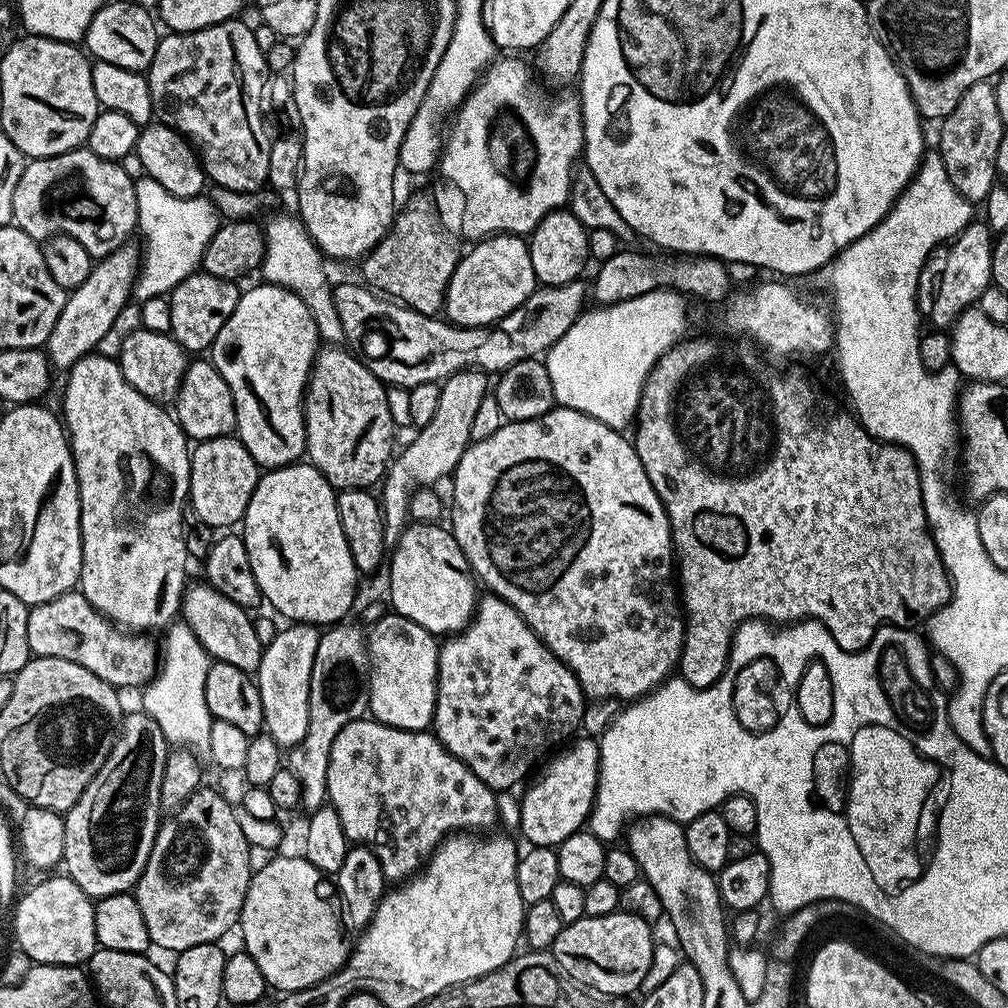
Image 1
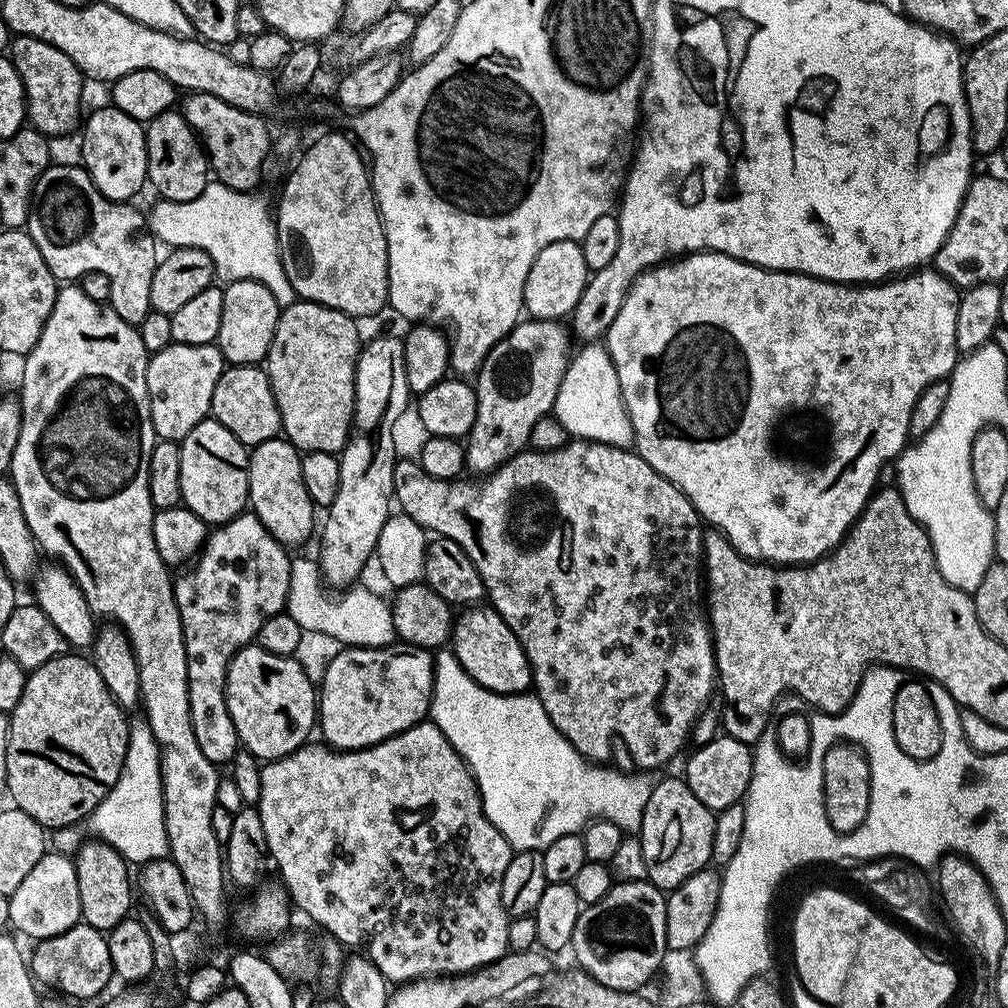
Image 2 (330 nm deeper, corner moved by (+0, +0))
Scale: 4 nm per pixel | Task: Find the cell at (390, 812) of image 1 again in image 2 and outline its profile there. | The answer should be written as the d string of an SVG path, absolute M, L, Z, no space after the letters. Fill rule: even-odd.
M421 722L410 726L406 730L402 730L398 734L394 734L390 738L386 738L382 742L378 742L369 748L353 748L351 750L337 750L323 742L306 742L298 750L294 750L290 754L286 754L277 760L267 761L260 770L260 798L258 801L258 811L262 818L262 830L266 830L266 846L271 863L276 863L276 868L280 871L278 876L279 883L284 885L284 889L288 891L288 899L297 909L300 908L313 920L316 924L321 924L326 931L329 932L333 941L339 942L341 945L347 946L352 950L360 950L366 953L369 960L374 966L378 966L378 970L388 979L393 985L410 984L413 980L425 980L427 976L463 976L469 972L475 972L477 968L484 968L488 964L493 964L498 958L502 958L505 952L509 951L508 946L508 921L510 919L507 912L502 906L502 878L506 874L506 866L510 866L514 855L514 849L509 844L495 826L490 822L490 818L486 818L484 807L480 801L480 791L476 785L476 780L472 776L471 770L468 769L468 764L458 754L458 750L454 750L454 746L446 738L446 734L442 734L442 730L438 730L438 726L431 722ZM408 812L420 812L412 822L408 822Z

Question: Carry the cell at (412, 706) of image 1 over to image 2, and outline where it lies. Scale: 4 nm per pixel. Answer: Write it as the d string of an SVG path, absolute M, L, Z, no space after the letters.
M400 642L387 648L348 646L333 656L336 657L324 668L324 681L318 684L318 732L324 735L323 743L337 750L369 748L421 723L429 715L434 686L434 656L429 649Z

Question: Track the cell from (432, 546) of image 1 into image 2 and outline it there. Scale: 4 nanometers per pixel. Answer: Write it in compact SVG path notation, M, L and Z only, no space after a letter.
M472 606L455 617L450 650L458 658L462 670L486 690L505 694L524 694L533 687L532 667L510 626L491 606Z

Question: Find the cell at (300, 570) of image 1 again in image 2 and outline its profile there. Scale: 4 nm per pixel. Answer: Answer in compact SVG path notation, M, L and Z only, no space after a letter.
M287 438L267 440L251 449L248 458L248 502L262 526L270 530L279 544L293 546L307 542L318 512L302 482L301 453Z

